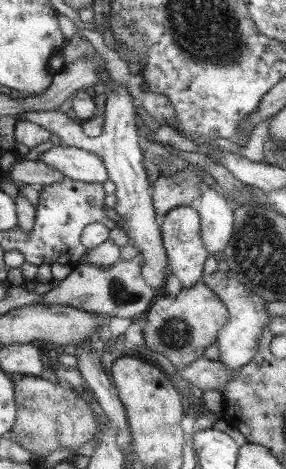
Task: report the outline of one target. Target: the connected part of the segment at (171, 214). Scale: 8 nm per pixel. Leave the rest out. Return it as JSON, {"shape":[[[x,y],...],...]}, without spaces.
{"shape":[[[181,206],[170,209],[159,221],[163,249],[166,253],[166,263],[169,271],[179,281],[182,288],[193,287],[203,274],[204,261],[207,259],[207,249],[204,246],[200,229],[201,218],[195,206]]]}

